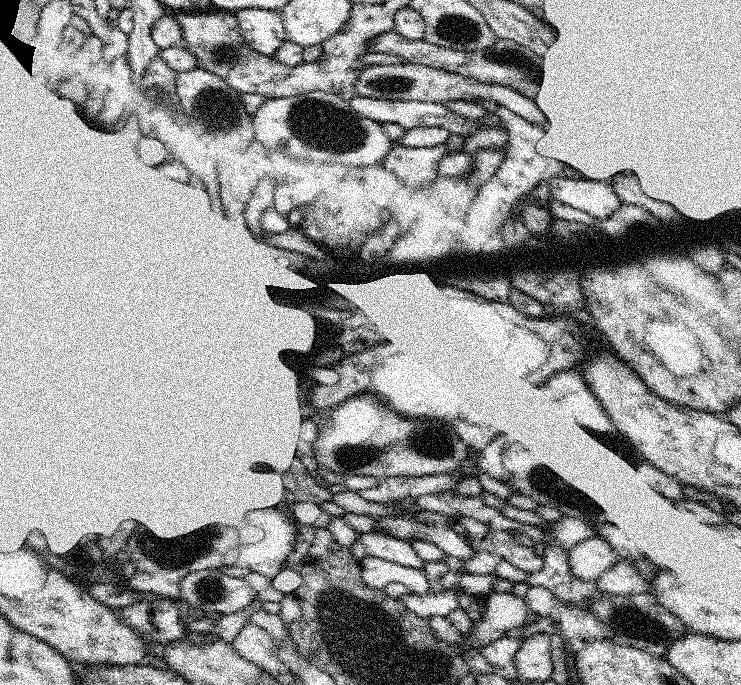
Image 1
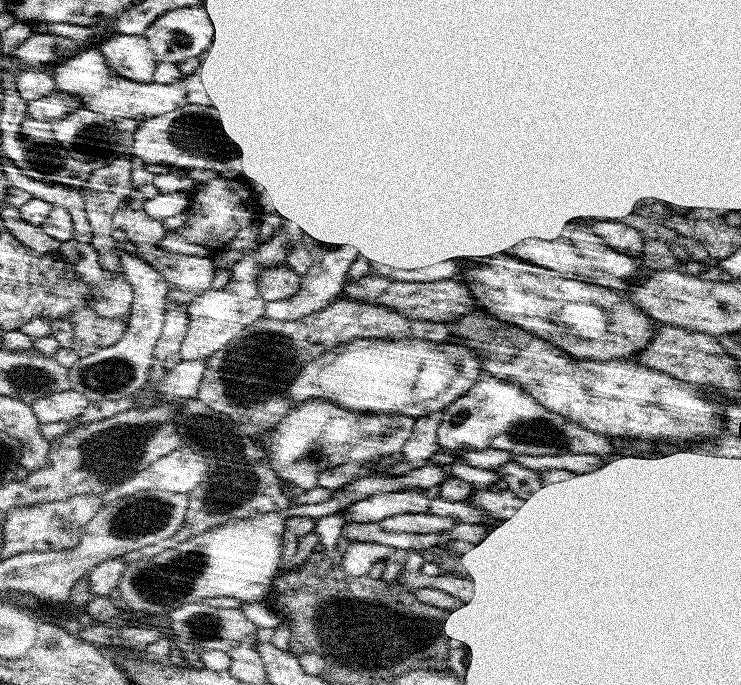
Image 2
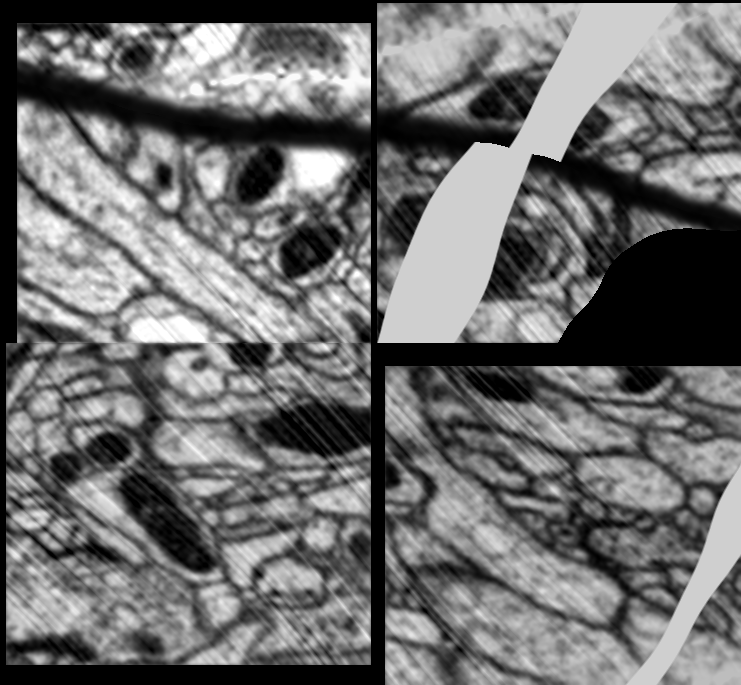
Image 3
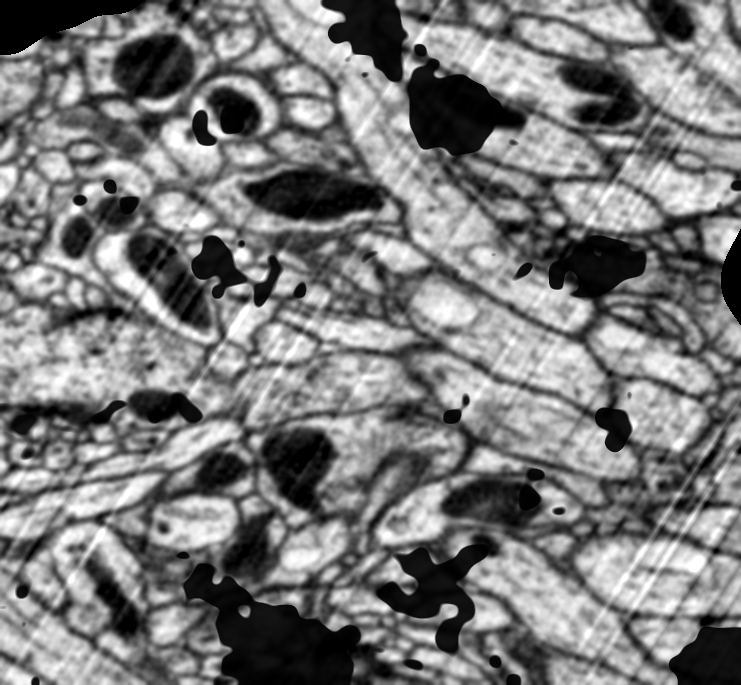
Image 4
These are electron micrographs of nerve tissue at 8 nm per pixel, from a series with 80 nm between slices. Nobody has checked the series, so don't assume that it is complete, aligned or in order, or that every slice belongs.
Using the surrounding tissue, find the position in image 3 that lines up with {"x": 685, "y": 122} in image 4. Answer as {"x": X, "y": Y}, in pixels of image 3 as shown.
{"x": 699, "y": 393}

